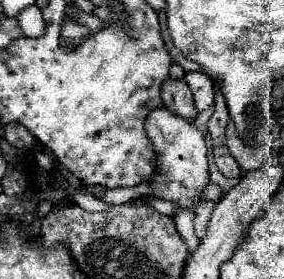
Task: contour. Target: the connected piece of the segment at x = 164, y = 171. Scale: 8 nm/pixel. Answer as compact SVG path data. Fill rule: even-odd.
M160 107L154 109L146 119L146 133L154 143L158 155L158 167L150 179L150 183L142 183L140 187L122 189L124 203L138 199L138 197L160 197L166 201L176 203L178 209L196 209L204 201L204 187L210 183L208 177L208 161L206 161L206 143L202 133L194 127L194 123L176 117L168 109ZM164 183L164 187L162 187Z

